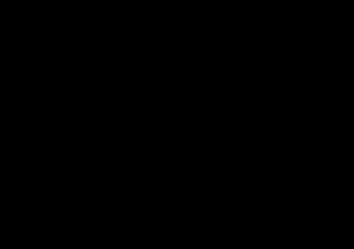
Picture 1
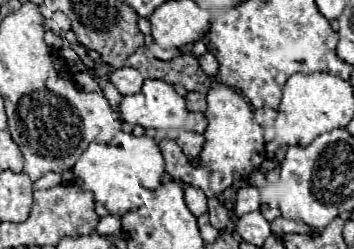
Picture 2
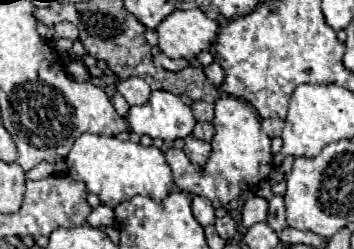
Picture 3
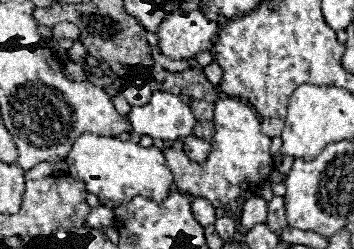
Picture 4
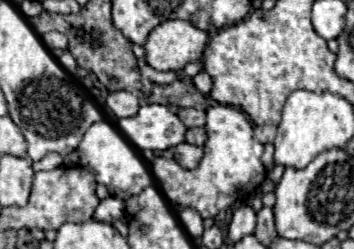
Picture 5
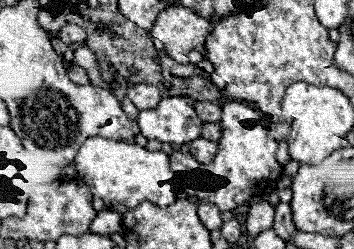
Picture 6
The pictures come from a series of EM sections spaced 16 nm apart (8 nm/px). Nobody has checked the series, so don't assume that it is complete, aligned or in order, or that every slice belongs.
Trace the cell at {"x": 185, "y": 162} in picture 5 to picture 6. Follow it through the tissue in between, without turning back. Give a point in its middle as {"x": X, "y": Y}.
{"x": 204, "y": 150}

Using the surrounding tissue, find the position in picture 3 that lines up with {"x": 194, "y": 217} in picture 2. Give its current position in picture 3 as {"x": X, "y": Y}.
{"x": 201, "y": 227}

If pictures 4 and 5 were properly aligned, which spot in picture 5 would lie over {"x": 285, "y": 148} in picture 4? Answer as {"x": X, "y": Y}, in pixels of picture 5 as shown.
{"x": 277, "y": 155}

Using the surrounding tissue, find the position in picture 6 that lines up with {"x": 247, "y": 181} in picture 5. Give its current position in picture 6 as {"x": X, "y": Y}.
{"x": 263, "y": 176}

